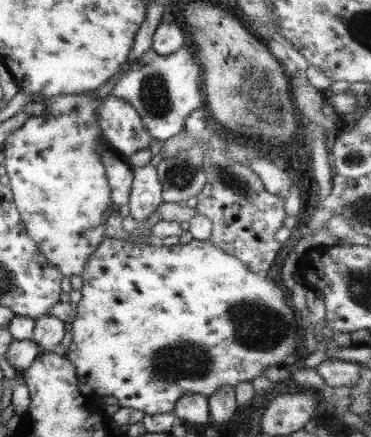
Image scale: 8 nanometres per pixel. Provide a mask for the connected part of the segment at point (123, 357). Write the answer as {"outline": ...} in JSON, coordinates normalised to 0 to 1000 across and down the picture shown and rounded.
{"outline":[[[278,545],[278,549],[261,561],[261,568],[235,588],[229,609],[216,627],[218,634],[218,684],[208,693],[208,719],[197,728],[197,737],[191,737],[191,787],[186,796],[181,796],[178,808],[173,810],[181,826],[191,828],[191,835],[202,840],[202,867],[218,879],[229,879],[240,883],[245,890],[245,906],[256,908],[286,908],[302,906],[315,915],[315,924],[321,931],[356,934],[358,938],[375,938],[388,943],[391,950],[420,950],[464,943],[469,920],[477,913],[488,911],[488,902],[536,902],[553,911],[563,911],[580,892],[590,892],[590,888],[601,888],[601,883],[623,883],[623,888],[633,888],[633,883],[644,874],[677,874],[690,863],[698,863],[709,856],[712,842],[725,835],[752,838],[760,828],[765,828],[774,815],[784,815],[795,803],[795,780],[803,773],[806,760],[811,755],[811,732],[798,721],[790,707],[782,707],[776,700],[776,691],[768,689],[768,680],[763,680],[763,666],[757,659],[747,657],[736,643],[725,643],[714,638],[712,629],[693,632],[679,622],[666,618],[666,611],[652,604],[647,595],[639,595],[628,586],[617,586],[606,581],[598,572],[580,568],[571,558],[563,558],[553,551],[534,551],[526,547],[515,547],[507,556],[482,561],[480,556],[466,563],[407,563],[394,561],[391,556],[367,556],[342,554],[332,549],[315,549],[313,545]]]}

